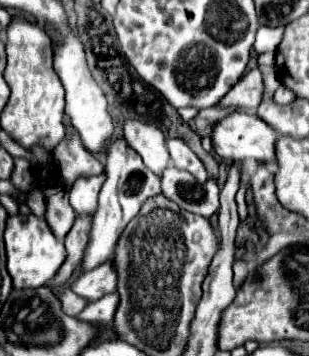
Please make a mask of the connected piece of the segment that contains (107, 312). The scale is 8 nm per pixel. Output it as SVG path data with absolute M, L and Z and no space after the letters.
M107 294L101 300L87 304L87 308L83 308L83 312L79 314L77 320L89 322L93 326L107 326L107 324L113 322L113 316L115 316L115 310L117 310L117 302L119 302L117 294Z

